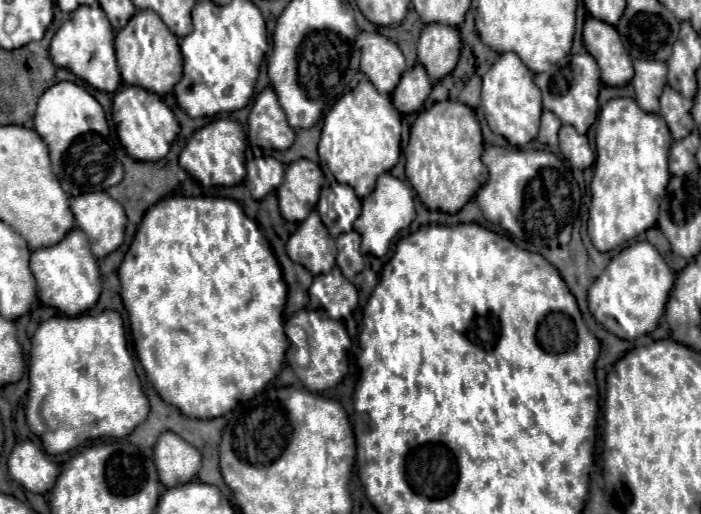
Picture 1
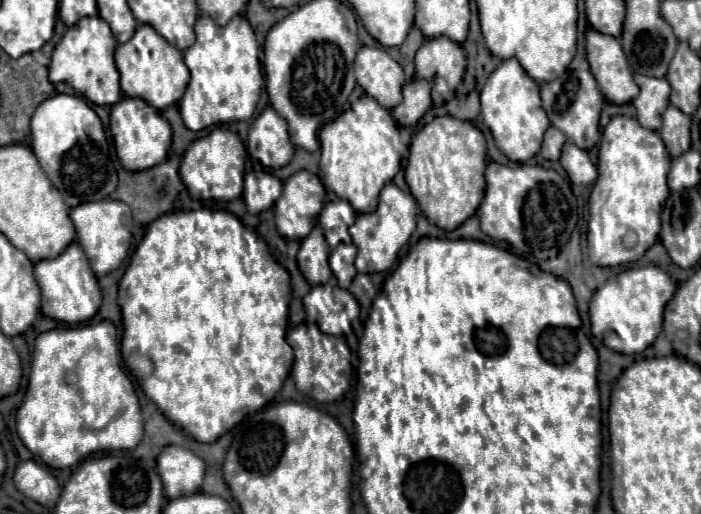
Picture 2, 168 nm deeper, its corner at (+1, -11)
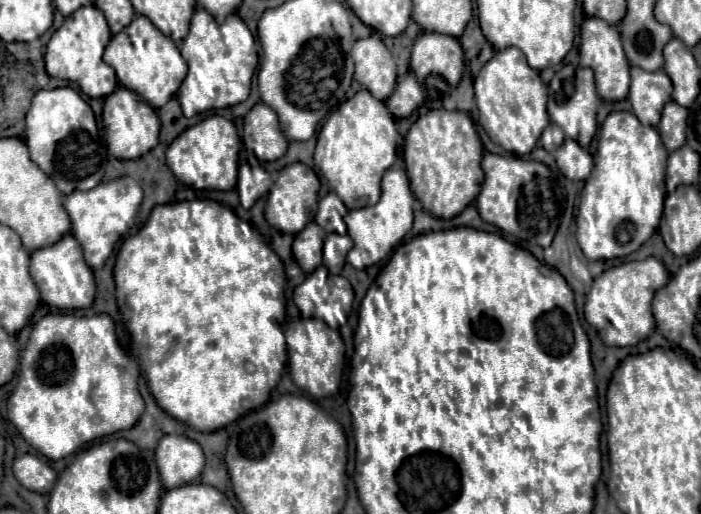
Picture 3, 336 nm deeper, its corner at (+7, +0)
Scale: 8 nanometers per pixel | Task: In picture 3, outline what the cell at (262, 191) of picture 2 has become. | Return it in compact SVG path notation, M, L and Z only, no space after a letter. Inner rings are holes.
M247 162L240 164L238 169L237 192L240 205L249 210L261 196L265 196L271 188L271 176L261 166L251 166Z

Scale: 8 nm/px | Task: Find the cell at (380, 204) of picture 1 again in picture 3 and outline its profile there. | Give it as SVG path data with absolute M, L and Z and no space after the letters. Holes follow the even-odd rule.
M389 168L381 180L381 198L375 206L361 210L349 210L343 218L347 232L353 238L353 248L349 251L346 262L356 269L364 269L387 258L387 254L403 240L413 224L413 192L409 188L409 178L405 170Z

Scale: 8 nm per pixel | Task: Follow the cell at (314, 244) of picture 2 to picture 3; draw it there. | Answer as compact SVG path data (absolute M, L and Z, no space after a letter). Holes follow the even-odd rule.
M309 222L297 236L293 242L293 256L297 260L297 264L301 266L301 270L305 274L313 272L317 266L321 266L321 248L323 248L323 240L325 240L325 230L315 224Z

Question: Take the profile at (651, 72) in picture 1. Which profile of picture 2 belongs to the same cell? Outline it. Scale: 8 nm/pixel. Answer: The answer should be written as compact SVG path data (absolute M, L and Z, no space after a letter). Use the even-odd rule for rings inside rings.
M635 75L635 83L641 89L641 93L633 99L633 105L637 109L637 119L643 127L659 131L661 115L669 105L671 87L667 79L657 79L647 75Z

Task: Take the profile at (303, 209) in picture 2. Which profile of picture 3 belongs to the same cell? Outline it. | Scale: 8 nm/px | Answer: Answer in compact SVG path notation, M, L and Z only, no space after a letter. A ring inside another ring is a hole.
M301 162L285 166L279 172L273 188L269 190L267 208L265 208L267 222L273 228L277 228L281 232L287 232L287 234L301 232L301 228L309 220L313 220L313 216L317 212L317 194L319 194L319 178L317 178L317 174L309 166L305 166Z

